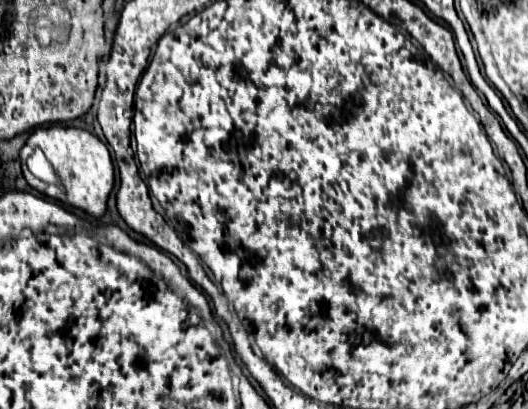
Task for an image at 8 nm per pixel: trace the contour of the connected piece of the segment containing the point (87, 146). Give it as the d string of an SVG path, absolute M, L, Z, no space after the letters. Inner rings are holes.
M49 126L49 128L37 128L25 142L25 146L19 152L21 156L21 164L23 164L23 176L29 182L31 188L39 190L46 198L65 202L71 206L77 206L93 216L103 216L105 208L107 208L107 196L115 184L115 172L113 172L113 162L109 156L107 146L89 130L81 130L81 128L65 128L65 126ZM39 146L45 156L51 160L53 168L59 172L65 190L61 192L59 186L35 180L33 174L27 170L25 160L31 156L33 148Z

